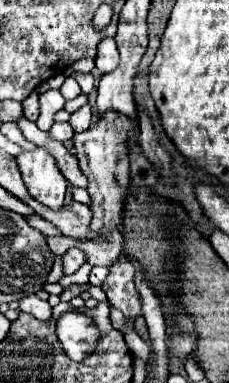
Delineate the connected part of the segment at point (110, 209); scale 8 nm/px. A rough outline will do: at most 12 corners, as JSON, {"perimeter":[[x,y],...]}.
{"perimeter":[[106,110],[74,136],[88,178],[94,240],[48,236],[52,258],[76,246],[90,266],[122,254],[128,142],[138,120]]}

